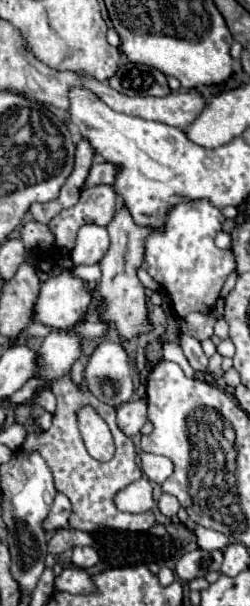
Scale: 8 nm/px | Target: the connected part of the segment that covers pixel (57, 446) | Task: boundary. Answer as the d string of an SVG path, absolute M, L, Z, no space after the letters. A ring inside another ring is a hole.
M71 373L59 377L57 381L53 381L53 389L51 389L57 397L57 409L53 413L53 425L51 429L39 433L39 435L27 435L25 443L21 445L19 451L25 453L41 453L41 457L47 461L47 465L53 471L55 477L55 489L59 493L63 493L69 501L71 501L71 517L69 517L69 527L77 529L77 531L85 531L85 533L97 533L103 529L117 529L117 531L147 531L155 525L155 517L151 511L143 513L143 515L131 515L131 513L121 513L115 503L113 503L113 495L123 489L125 485L129 485L131 481L141 477L141 469L137 465L137 451L133 441L123 435L123 431L117 427L115 423L115 407L97 407L97 397L87 389L87 383L83 381L81 385L77 385L71 379ZM79 405L93 405L99 415L109 423L109 429L113 433L117 451L115 457L107 463L101 463L97 459L93 459L87 449L85 443L79 435L77 423L75 423L75 407Z

